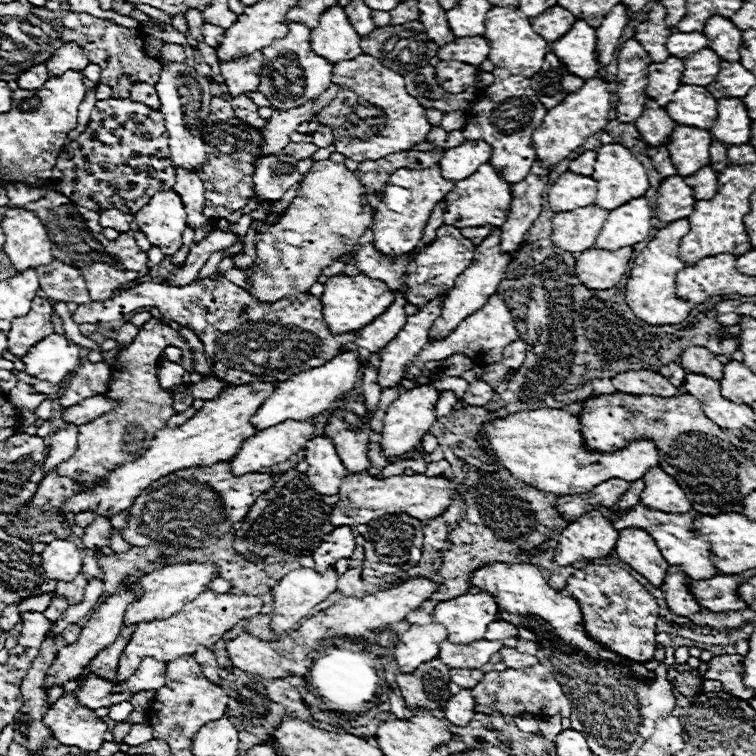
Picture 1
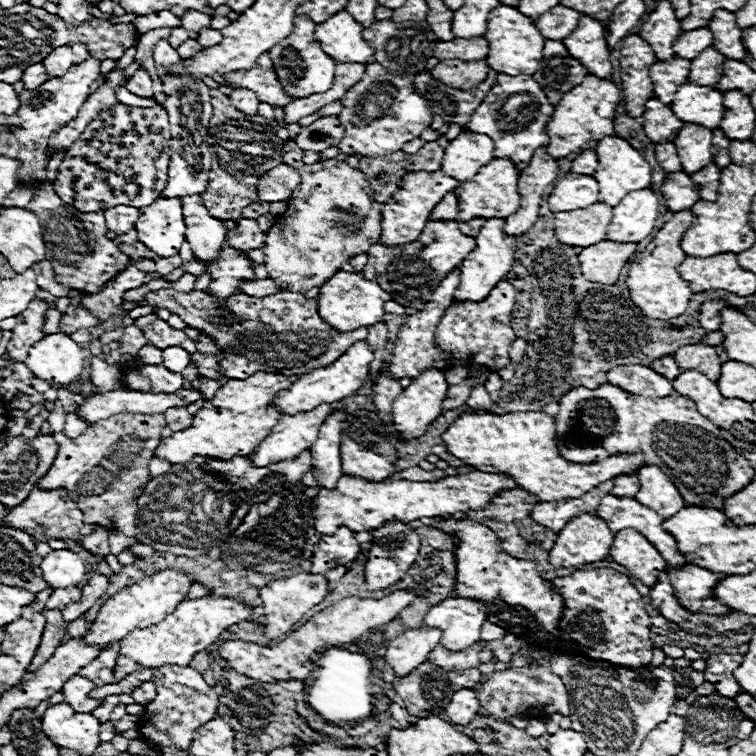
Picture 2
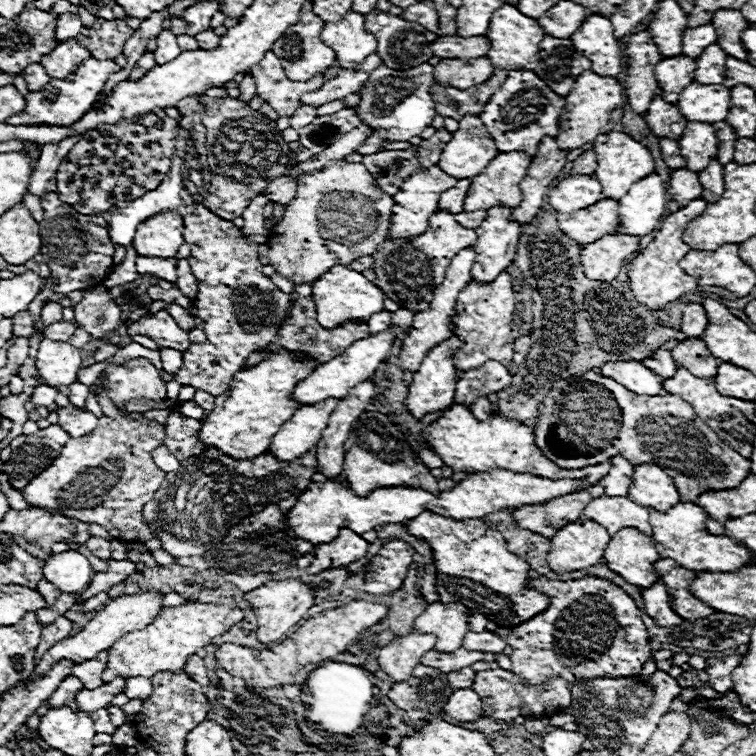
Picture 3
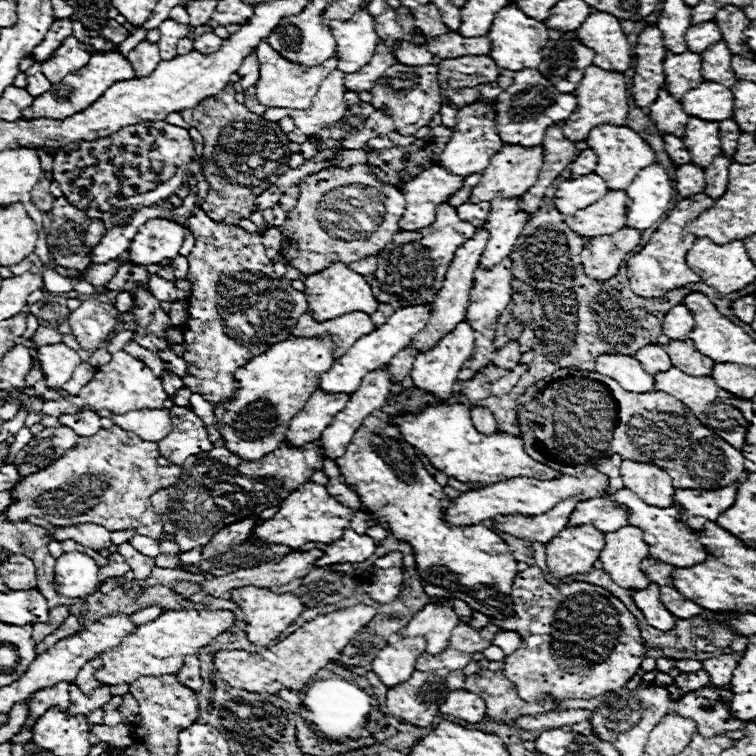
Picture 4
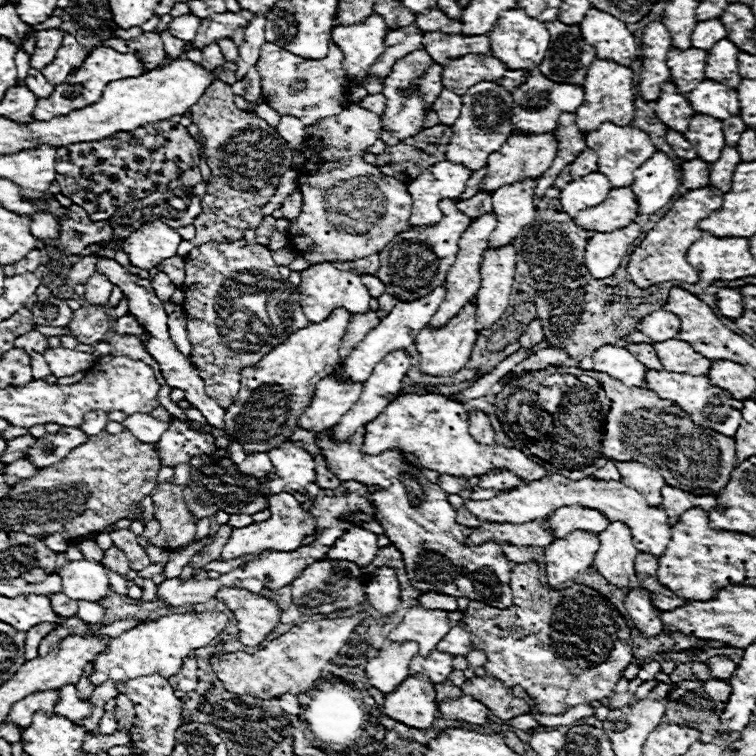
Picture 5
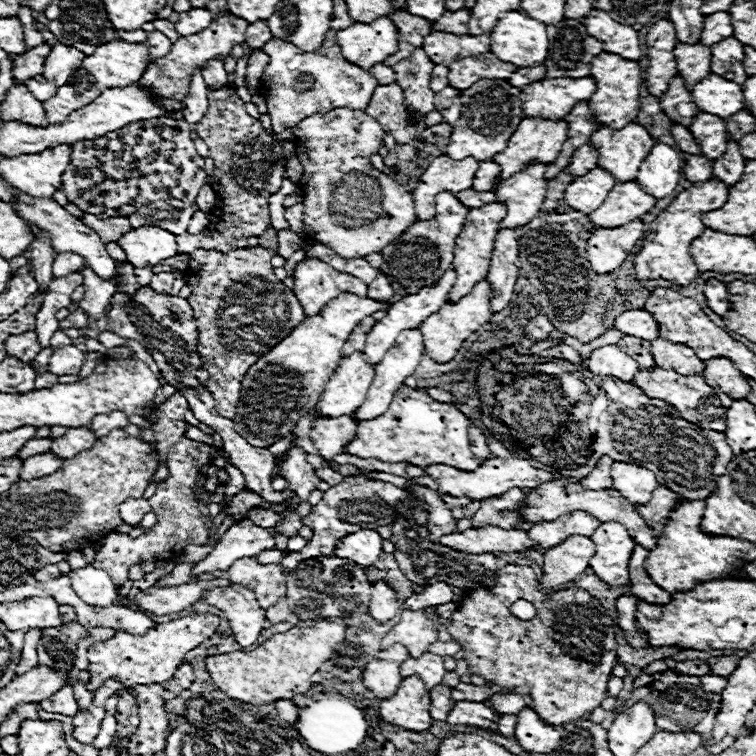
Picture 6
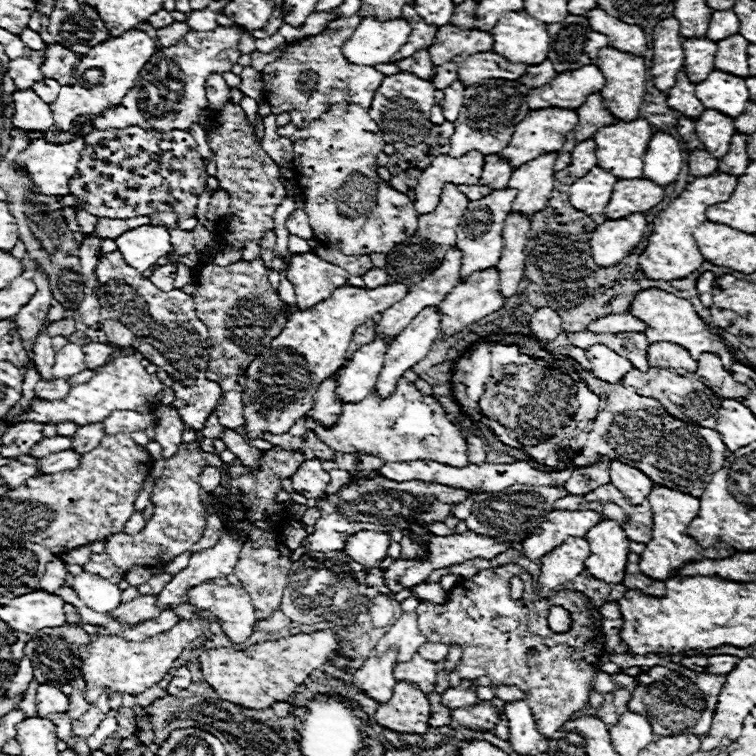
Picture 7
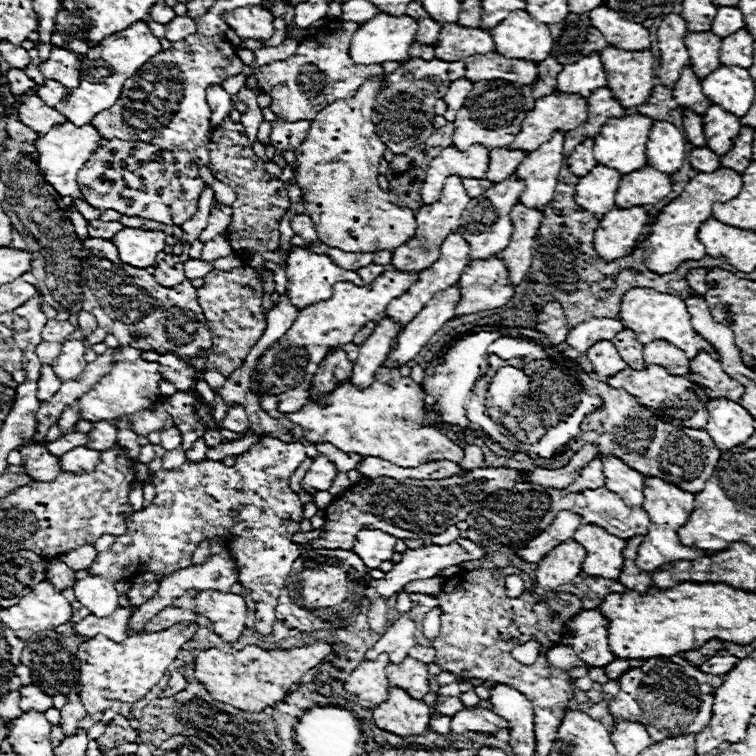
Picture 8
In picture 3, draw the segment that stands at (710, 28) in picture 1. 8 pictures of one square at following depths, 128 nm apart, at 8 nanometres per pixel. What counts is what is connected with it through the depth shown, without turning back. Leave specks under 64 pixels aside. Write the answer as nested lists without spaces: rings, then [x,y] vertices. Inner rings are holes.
[[[718,10],[718,14],[714,14],[714,18],[712,18],[712,26],[718,34],[716,44],[722,46],[722,50],[728,56],[734,56],[738,60],[746,60],[748,52],[742,46],[740,34],[742,34],[742,30],[746,30],[748,22],[740,14],[740,10]]]

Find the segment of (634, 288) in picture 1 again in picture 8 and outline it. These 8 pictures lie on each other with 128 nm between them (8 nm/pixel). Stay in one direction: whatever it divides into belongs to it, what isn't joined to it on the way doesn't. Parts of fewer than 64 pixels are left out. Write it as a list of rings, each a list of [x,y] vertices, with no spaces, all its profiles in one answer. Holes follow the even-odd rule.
[[[718,168],[710,174],[700,172],[696,178],[692,178],[684,192],[666,204],[662,208],[662,216],[656,218],[652,224],[652,230],[646,238],[646,248],[644,248],[644,264],[648,270],[654,270],[656,274],[670,274],[678,270],[678,266],[686,260],[700,260],[706,256],[704,246],[698,242],[698,228],[700,224],[710,218],[712,214],[712,204],[714,202],[728,202],[730,198],[738,196],[742,188],[742,174],[728,170],[728,168]]]

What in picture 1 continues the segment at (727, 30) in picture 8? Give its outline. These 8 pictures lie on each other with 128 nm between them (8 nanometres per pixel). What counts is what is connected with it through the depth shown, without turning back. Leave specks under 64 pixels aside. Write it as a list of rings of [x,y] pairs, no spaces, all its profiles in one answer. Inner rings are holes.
[[[700,32],[700,34],[670,34],[668,42],[666,42],[666,50],[670,50],[670,56],[676,56],[676,58],[686,58],[702,48],[708,46],[708,40],[706,36]]]

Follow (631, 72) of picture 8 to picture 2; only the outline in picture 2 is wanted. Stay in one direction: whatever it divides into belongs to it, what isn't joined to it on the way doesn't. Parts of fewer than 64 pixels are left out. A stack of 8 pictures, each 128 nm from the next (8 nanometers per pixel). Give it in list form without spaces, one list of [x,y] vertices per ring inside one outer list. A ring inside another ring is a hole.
[[[588,74],[582,86],[576,86],[574,90],[570,90],[570,94],[566,94],[566,98],[562,98],[562,102],[558,102],[558,106],[554,108],[554,114],[550,122],[546,124],[546,134],[550,136],[546,152],[558,160],[576,152],[590,140],[612,136],[614,134],[614,110],[618,102],[620,102],[620,90],[616,88],[614,82]]]

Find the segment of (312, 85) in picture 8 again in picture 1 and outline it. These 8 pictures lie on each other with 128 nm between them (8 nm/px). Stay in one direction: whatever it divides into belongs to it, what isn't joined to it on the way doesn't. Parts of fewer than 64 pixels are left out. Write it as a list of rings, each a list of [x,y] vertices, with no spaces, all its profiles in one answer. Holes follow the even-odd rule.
[[[254,52],[248,58],[238,58],[238,60],[230,60],[230,62],[218,60],[218,62],[220,62],[222,76],[226,80],[228,92],[232,96],[258,88],[258,82],[260,82],[262,70],[264,70],[260,52]]]

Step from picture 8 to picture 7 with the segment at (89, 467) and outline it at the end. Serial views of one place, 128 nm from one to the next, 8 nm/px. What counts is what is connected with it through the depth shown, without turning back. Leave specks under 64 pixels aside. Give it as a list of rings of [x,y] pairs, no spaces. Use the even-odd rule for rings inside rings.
[[[62,450],[56,454],[50,454],[46,458],[38,458],[38,466],[42,470],[42,474],[56,474],[56,472],[64,472],[64,470],[74,470],[80,466],[80,454],[76,454],[74,450]]]

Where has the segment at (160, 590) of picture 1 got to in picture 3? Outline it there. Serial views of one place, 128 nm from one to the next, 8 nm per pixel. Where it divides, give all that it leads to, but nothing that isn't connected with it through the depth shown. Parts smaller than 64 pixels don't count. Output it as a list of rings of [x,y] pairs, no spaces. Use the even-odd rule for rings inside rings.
[[[136,592],[136,594],[124,594],[124,596],[118,596],[118,598],[110,600],[100,612],[94,614],[94,618],[84,626],[82,632],[78,632],[78,634],[74,634],[74,636],[58,642],[54,648],[50,648],[42,656],[40,664],[32,672],[32,678],[42,676],[46,670],[50,670],[50,666],[54,662],[58,662],[62,658],[72,660],[72,662],[82,662],[82,660],[96,658],[98,652],[108,650],[118,638],[126,636],[128,632],[146,628],[162,612],[162,600],[164,600],[164,594],[160,594],[160,592]]]

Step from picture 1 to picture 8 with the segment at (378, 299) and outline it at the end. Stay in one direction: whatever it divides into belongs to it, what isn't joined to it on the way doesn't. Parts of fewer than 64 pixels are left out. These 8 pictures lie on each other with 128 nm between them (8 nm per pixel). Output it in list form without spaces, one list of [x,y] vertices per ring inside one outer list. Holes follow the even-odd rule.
[[[296,246],[290,250],[286,260],[286,276],[288,276],[286,292],[296,308],[306,308],[320,300],[328,300],[332,296],[332,286],[336,282],[354,282],[356,286],[364,286],[362,278],[356,272],[336,266],[332,258],[328,258],[326,254],[314,254],[308,248],[296,248]]]

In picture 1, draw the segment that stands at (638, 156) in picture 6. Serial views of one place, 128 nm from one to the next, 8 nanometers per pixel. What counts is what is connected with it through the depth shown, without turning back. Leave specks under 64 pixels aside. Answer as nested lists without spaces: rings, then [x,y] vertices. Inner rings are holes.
[[[604,144],[604,146],[598,148],[596,154],[598,154],[598,158],[596,158],[596,166],[594,166],[592,178],[598,182],[598,194],[596,194],[596,200],[594,200],[594,204],[598,208],[604,208],[604,210],[610,212],[610,210],[616,210],[618,206],[626,204],[628,200],[646,194],[646,190],[650,186],[646,170],[630,154],[628,148],[624,148],[620,144]]]

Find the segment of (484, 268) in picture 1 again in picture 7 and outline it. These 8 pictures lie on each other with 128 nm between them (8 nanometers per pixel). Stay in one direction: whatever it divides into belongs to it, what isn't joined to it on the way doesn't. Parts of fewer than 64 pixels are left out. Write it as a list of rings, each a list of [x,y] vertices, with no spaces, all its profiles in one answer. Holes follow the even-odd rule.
[[[550,152],[514,170],[508,182],[508,188],[518,190],[518,196],[512,202],[512,212],[532,216],[534,212],[546,208],[546,202],[550,200],[550,192],[554,190],[552,166],[556,156],[558,156],[556,152]]]

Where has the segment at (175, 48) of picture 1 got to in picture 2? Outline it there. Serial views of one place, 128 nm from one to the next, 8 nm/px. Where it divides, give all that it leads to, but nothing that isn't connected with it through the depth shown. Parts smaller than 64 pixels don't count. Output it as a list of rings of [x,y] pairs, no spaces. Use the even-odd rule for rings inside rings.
[[[176,26],[176,28],[172,28],[172,34],[170,34],[170,38],[168,38],[168,42],[174,46],[174,48],[178,48],[182,42],[186,42],[190,36],[188,36],[188,30],[184,30],[182,26]]]

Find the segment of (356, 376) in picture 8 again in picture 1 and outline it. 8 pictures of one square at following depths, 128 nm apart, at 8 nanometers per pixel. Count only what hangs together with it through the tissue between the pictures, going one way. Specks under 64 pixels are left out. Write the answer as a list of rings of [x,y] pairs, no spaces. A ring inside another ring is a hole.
[[[286,420],[286,422],[278,424],[278,426],[266,428],[266,430],[258,432],[254,438],[248,438],[244,442],[244,446],[242,446],[242,452],[238,452],[234,458],[230,458],[230,470],[232,470],[234,476],[242,476],[242,474],[260,472],[260,468],[270,468],[272,464],[284,462],[292,454],[306,448],[306,442],[312,438],[312,432],[314,432],[312,420],[304,420],[304,422]]]

